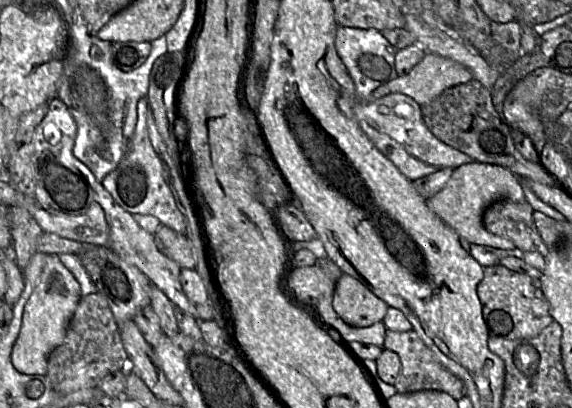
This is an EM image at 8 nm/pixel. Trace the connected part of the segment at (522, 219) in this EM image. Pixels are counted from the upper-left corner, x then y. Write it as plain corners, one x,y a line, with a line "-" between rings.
502,199
492,203
486,208
483,214
482,223
488,232
513,241
516,248
521,251
538,252
546,257
548,248
543,242
534,223
533,213
534,210
527,201
516,203
508,199

